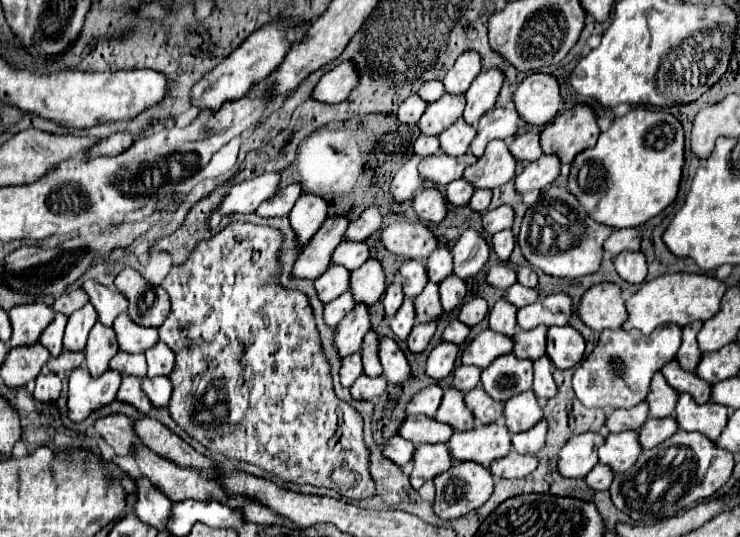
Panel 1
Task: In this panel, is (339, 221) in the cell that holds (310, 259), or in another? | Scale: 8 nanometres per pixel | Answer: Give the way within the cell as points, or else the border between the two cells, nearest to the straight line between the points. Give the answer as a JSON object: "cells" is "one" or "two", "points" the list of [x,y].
{"cells":"one","points":[[316,254]]}

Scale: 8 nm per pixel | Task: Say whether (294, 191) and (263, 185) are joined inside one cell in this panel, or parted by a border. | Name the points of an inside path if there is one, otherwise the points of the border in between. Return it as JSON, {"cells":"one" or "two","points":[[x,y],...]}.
{"cells":"two","points":[[255,212],[264,201],[273,197],[280,188]]}

